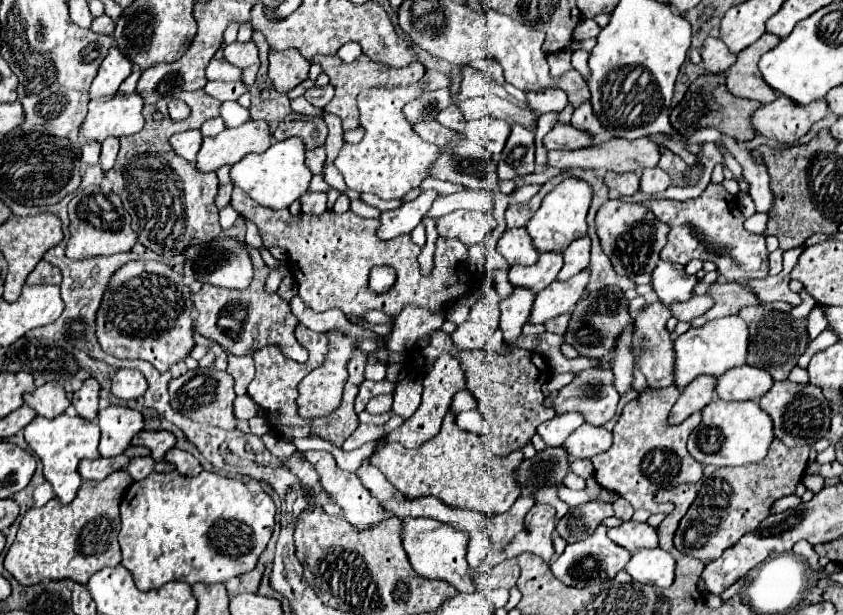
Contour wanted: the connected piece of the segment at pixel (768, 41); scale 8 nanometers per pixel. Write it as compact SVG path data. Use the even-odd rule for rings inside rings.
M766 33L754 45L746 47L736 57L736 63L724 73L726 89L736 97L758 101L762 105L774 101L778 97L778 93L774 93L774 89L770 89L766 83L762 83L762 75L758 71L758 61L766 51L770 51L778 43L780 43L780 37Z

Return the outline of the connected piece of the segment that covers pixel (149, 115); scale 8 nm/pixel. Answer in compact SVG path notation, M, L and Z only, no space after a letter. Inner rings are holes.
M204 89L182 91L176 95L190 107L190 117L184 121L172 121L166 103L144 105L146 125L134 137L120 139L120 153L114 169L106 175L112 181L112 191L122 197L128 213L132 215L132 229L138 241L162 257L174 257L184 253L190 245L200 245L212 241L220 235L218 207L214 205L214 195L218 191L216 173L198 173L196 165L174 157L168 139L174 133L202 127L204 121L220 115L220 101L210 97ZM154 113L162 113L162 121L156 125Z

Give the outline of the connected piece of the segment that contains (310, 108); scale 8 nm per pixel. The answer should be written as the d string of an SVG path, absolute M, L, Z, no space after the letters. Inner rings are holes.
M298 97L298 99L294 99L292 101L292 111L296 111L296 113L300 113L300 115L324 115L324 111L322 109L316 109L314 105L310 105L304 97Z

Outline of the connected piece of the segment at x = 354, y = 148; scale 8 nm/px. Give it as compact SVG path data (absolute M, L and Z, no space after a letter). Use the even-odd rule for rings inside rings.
M408 85L394 89L366 89L358 95L360 127L364 129L364 137L356 145L344 145L334 159L334 165L344 175L350 189L358 193L374 193L380 199L402 199L408 191L420 187L420 183L430 175L428 171L442 155L442 149L422 141L402 113L402 107L420 93L422 89L418 85Z

